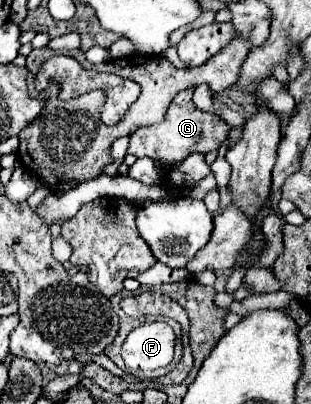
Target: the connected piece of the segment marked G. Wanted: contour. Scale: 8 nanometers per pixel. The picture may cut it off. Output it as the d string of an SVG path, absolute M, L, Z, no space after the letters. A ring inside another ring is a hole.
M187 88L185 92L179 92L177 98L171 102L171 106L165 112L165 120L153 126L143 126L131 134L131 144L129 144L129 154L135 158L153 158L153 160L163 160L165 164L179 164L183 158L187 158L191 152L201 152L207 154L211 150L217 150L221 142L227 138L229 128L227 124L205 110L199 110L191 96L195 88ZM151 154L161 154L161 156L151 156Z

